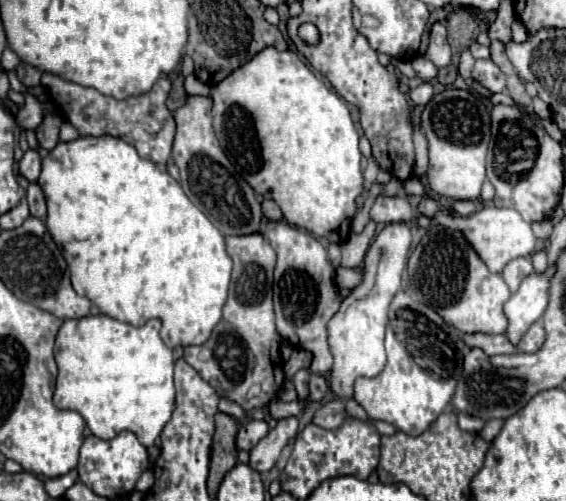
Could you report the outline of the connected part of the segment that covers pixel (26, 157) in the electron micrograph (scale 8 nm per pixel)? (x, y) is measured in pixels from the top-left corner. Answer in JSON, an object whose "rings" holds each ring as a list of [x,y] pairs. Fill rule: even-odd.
{"rings":[[[27,150],[19,162],[19,170],[29,182],[35,182],[41,172],[41,156],[35,150]]]}

